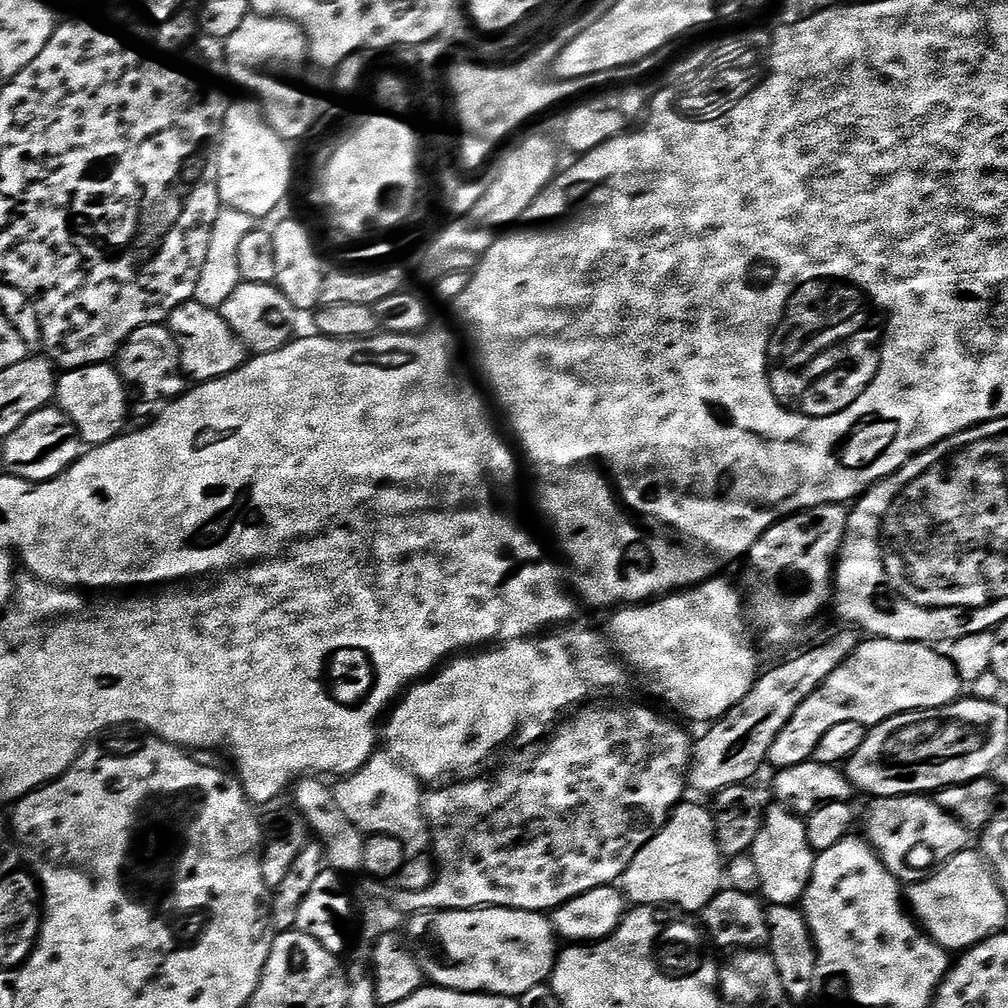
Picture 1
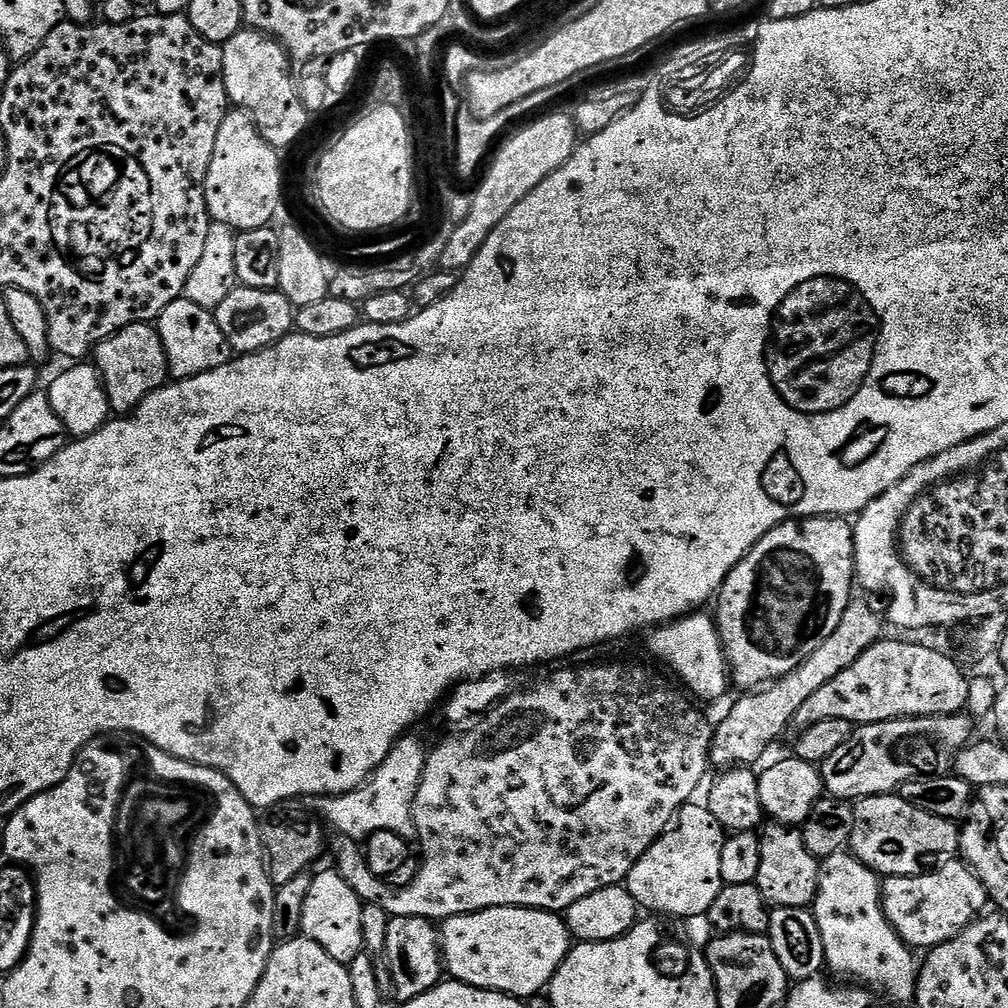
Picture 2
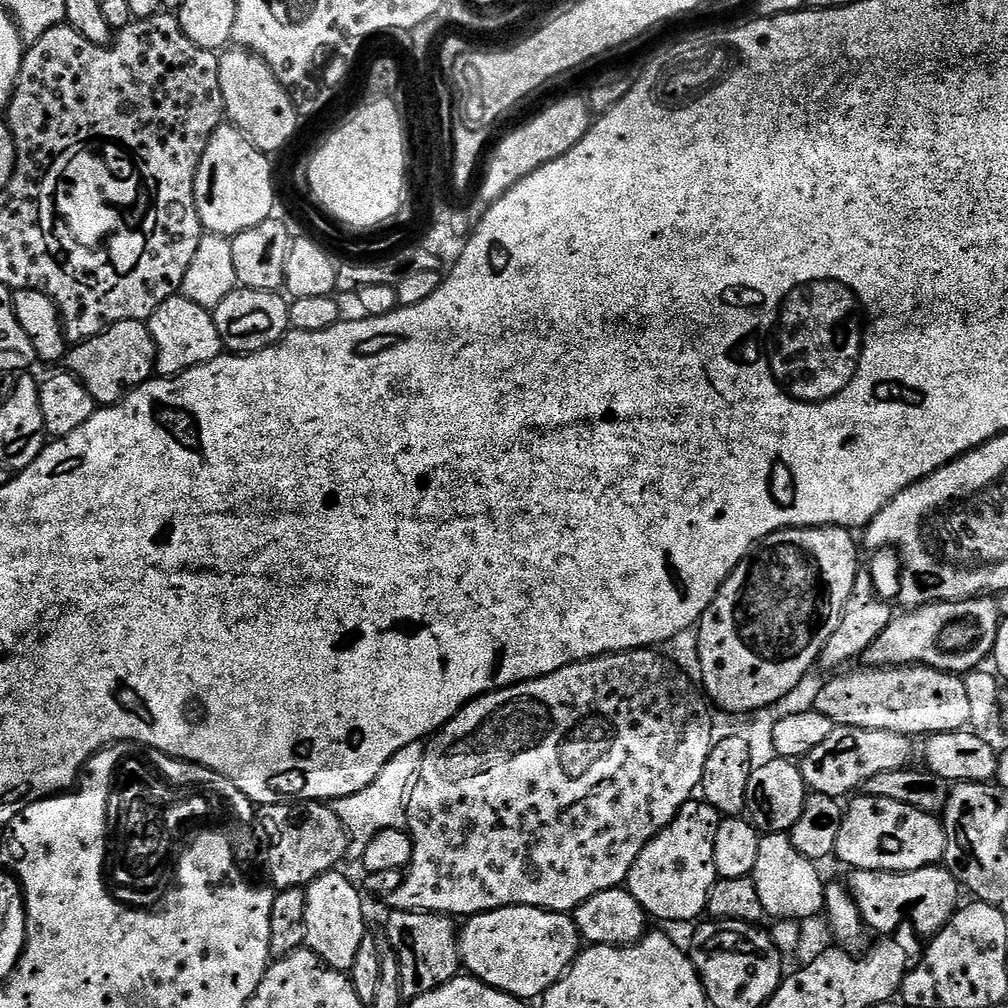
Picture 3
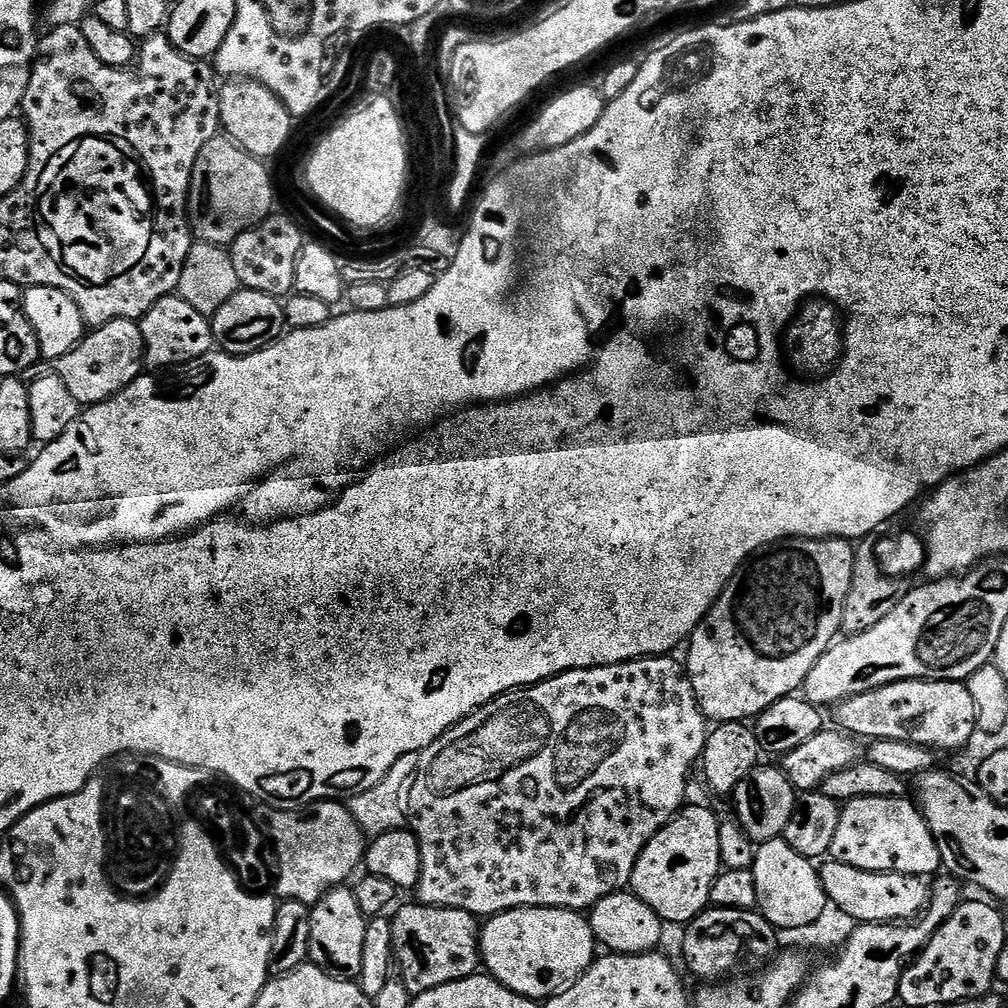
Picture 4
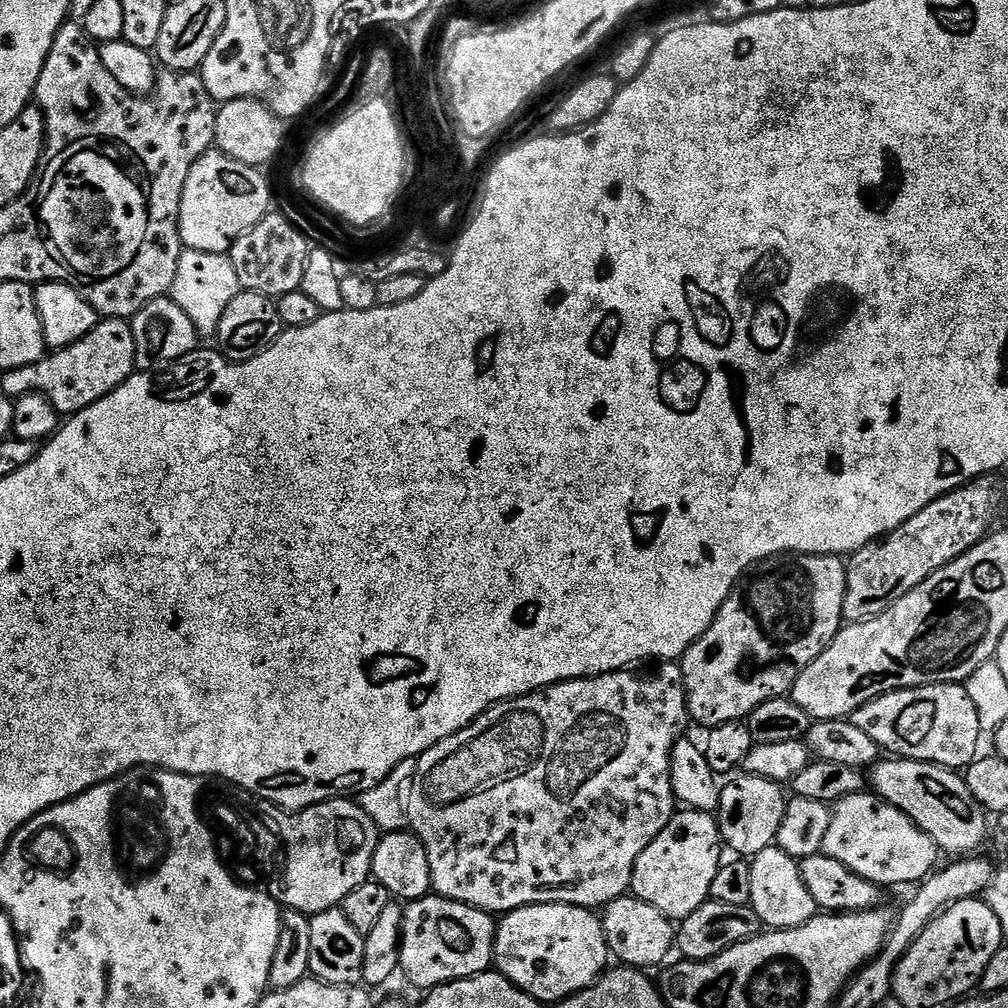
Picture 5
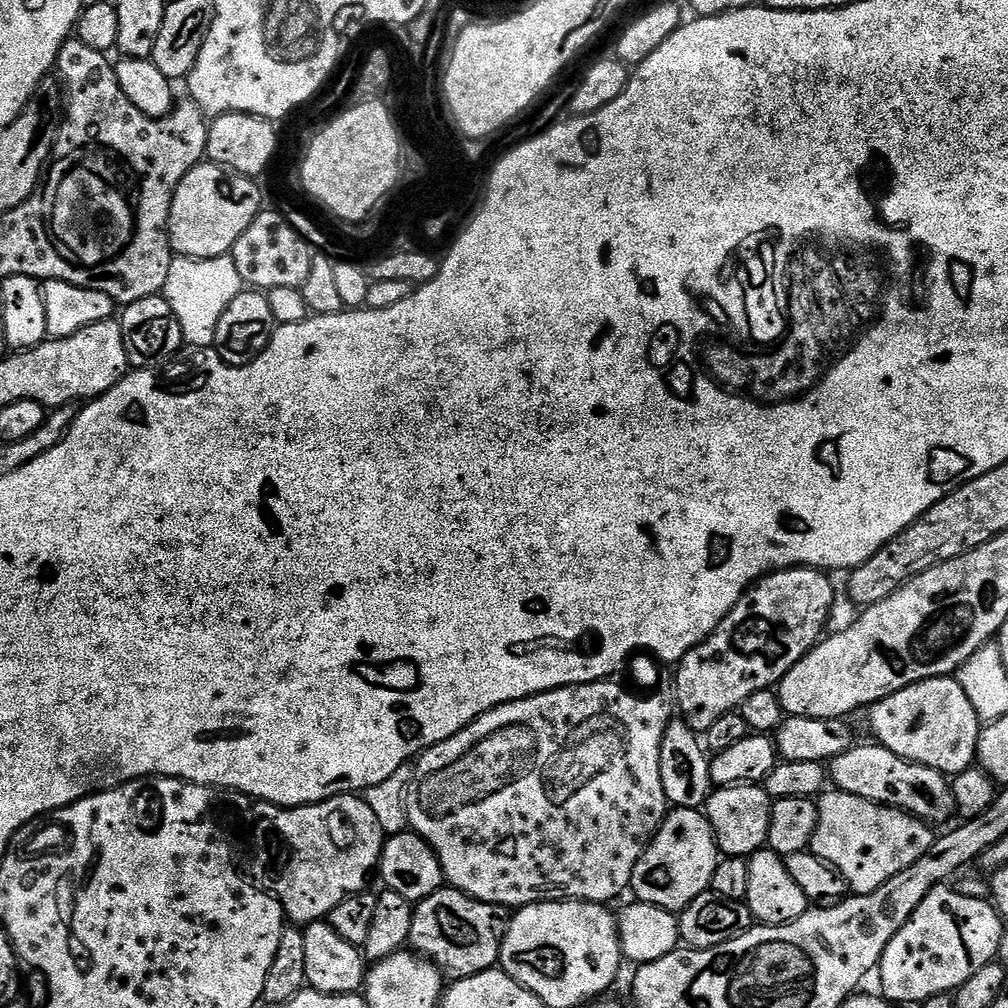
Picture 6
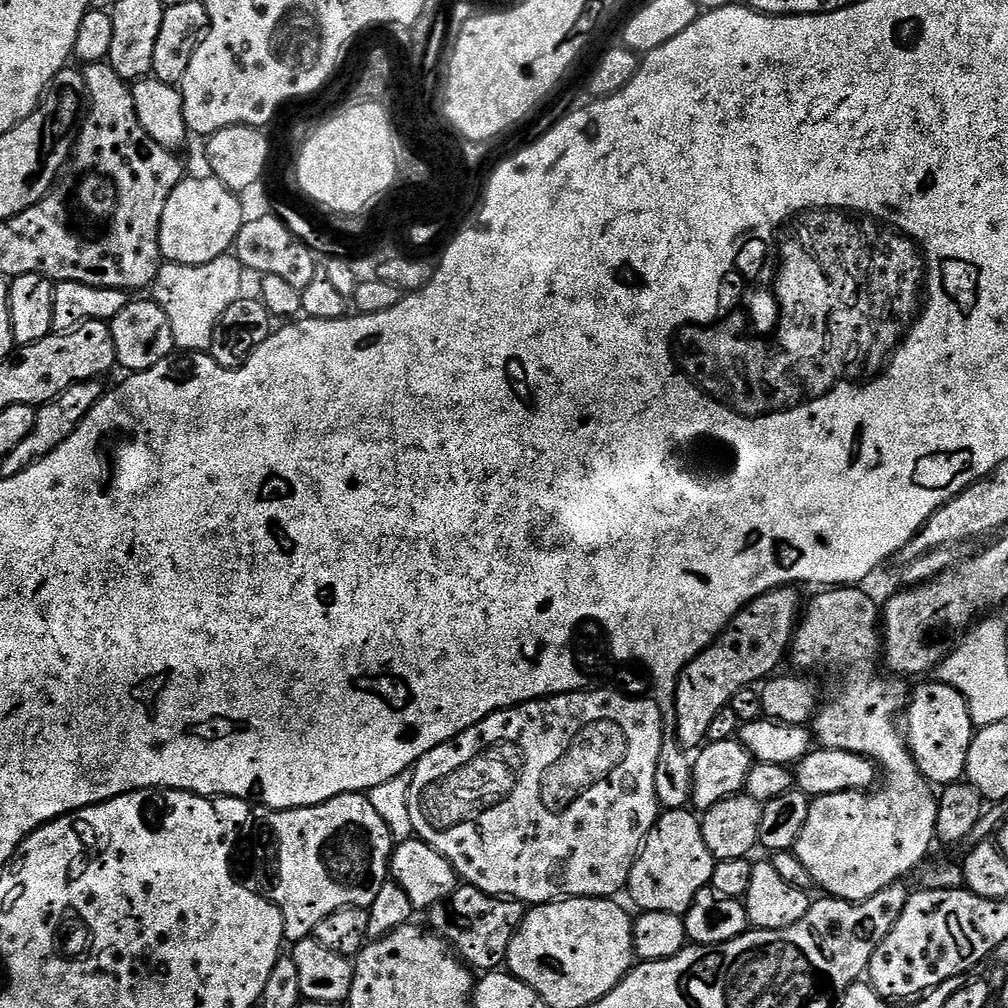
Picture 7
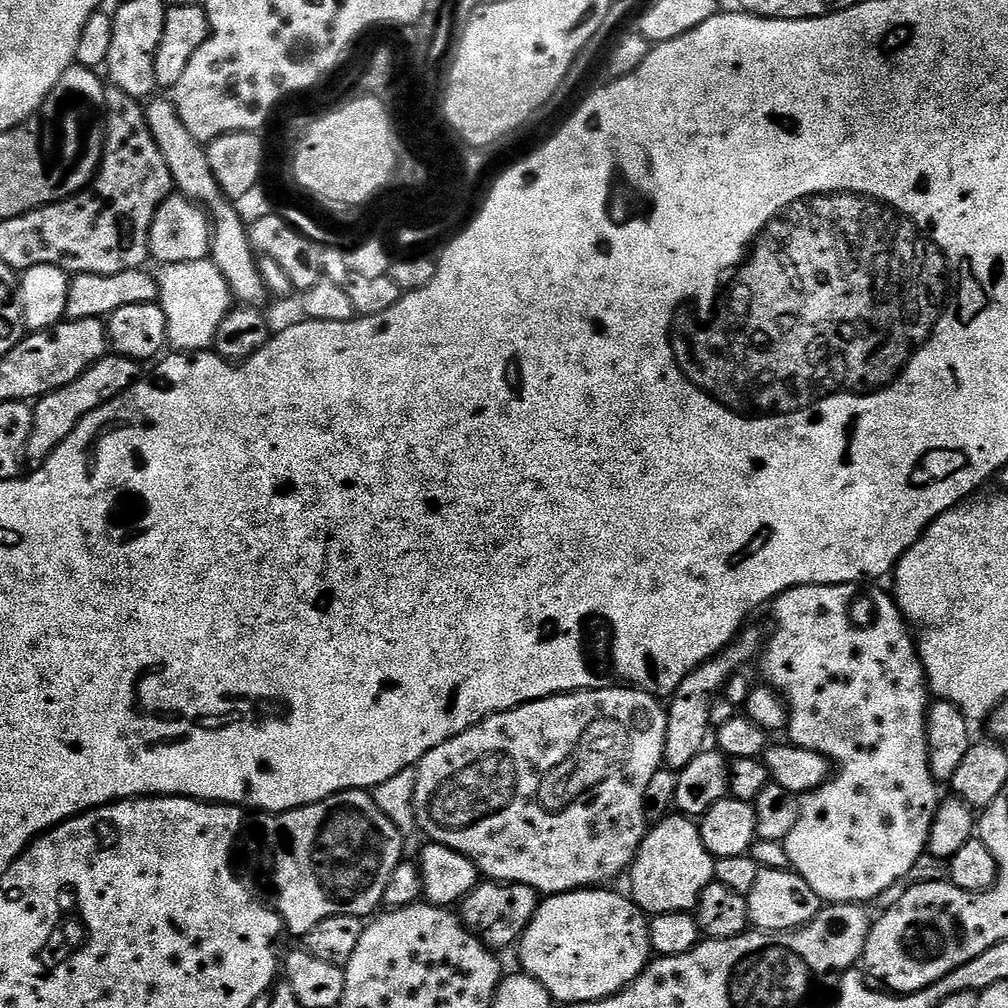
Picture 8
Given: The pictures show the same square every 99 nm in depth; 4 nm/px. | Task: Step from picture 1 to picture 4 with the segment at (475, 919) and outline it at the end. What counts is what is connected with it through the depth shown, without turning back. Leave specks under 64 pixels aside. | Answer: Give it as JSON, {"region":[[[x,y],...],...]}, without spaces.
{"region":[[[512,908],[487,917],[480,930],[480,958],[487,975],[537,1002],[564,991],[597,956],[598,945],[587,915],[570,908]]]}

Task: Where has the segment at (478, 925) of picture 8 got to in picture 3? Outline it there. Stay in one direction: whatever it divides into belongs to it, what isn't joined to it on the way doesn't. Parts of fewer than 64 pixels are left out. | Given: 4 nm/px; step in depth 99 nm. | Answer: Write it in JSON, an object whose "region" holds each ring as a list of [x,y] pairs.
{"region":[[[389,911],[388,927],[386,933],[390,946],[398,958],[398,970],[400,971],[401,994],[405,1001],[417,1000],[422,994],[442,986],[461,975],[462,965],[460,962],[460,938],[458,924],[453,917],[441,916],[439,912],[397,912]]]}

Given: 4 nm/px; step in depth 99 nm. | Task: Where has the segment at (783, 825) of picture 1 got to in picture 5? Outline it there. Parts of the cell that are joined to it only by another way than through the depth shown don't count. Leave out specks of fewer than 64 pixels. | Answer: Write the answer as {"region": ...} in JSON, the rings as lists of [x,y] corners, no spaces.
{"region":[[[773,846],[751,857],[750,863],[750,907],[765,929],[797,928],[818,915],[814,897],[806,890],[806,882],[802,882],[800,865],[790,854]]]}

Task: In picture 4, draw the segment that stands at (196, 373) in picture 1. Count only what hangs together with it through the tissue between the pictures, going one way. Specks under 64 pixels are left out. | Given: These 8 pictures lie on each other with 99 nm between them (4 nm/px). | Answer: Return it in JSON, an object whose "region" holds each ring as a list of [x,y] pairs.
{"region":[[[179,294],[164,296],[154,302],[154,306],[150,306],[148,313],[140,317],[138,323],[144,339],[144,362],[149,369],[172,370],[213,351],[214,341],[209,317],[194,310],[194,306],[190,306],[190,302],[183,300]]]}

